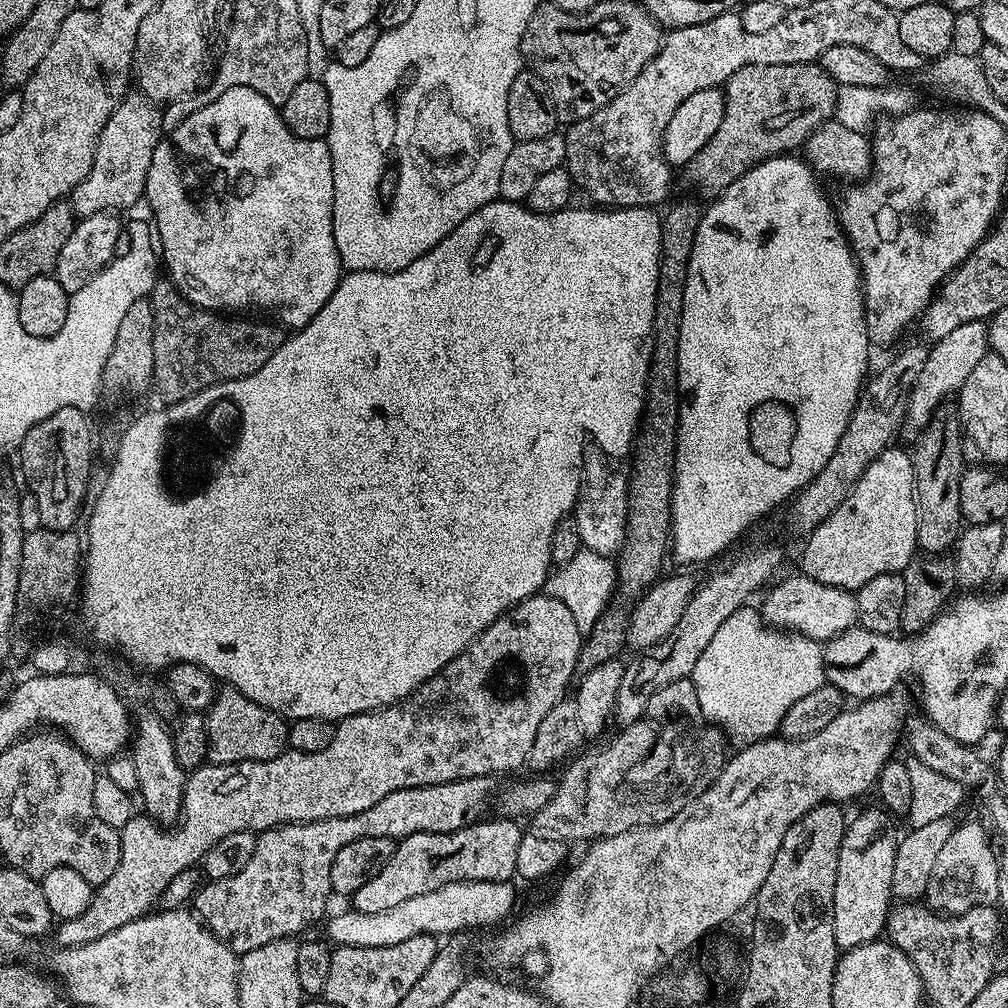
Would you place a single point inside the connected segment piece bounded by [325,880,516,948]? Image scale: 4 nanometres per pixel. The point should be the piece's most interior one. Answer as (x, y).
(461, 906)

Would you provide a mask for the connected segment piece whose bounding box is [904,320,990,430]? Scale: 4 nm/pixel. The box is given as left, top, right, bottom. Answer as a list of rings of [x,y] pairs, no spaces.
[[[983,320],[974,322],[962,322],[946,338],[935,341],[928,348],[928,357],[918,374],[918,378],[912,387],[912,393],[908,396],[908,409],[904,415],[904,428],[916,428],[923,430],[927,428],[932,420],[932,415],[941,404],[959,393],[962,382],[966,382],[974,366],[985,354],[990,351],[988,346],[988,325]]]

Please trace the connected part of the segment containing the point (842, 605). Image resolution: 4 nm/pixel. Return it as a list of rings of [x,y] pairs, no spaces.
[[[799,579],[784,580],[774,588],[767,589],[768,597],[762,607],[765,624],[821,642],[830,641],[848,628],[857,627],[858,606],[855,595],[849,589],[826,586],[817,580]]]

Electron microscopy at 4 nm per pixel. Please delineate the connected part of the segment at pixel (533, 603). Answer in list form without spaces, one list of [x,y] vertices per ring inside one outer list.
[[[537,594],[526,598],[522,602],[513,604],[509,612],[504,612],[493,624],[486,626],[486,630],[482,630],[482,634],[478,634],[478,638],[474,638],[474,642],[470,642],[470,646],[466,646],[466,650],[462,650],[462,654],[458,654],[450,662],[446,662],[446,666],[442,666],[442,670],[438,670],[438,674],[434,674],[434,678],[422,682],[422,686],[418,686],[406,698],[397,700],[396,703],[385,708],[375,708],[373,712],[359,712],[339,721],[336,724],[334,742],[330,742],[330,746],[326,746],[326,750],[318,750],[317,752],[285,750],[278,758],[270,758],[269,760],[251,760],[250,762],[238,762],[237,764],[205,762],[199,768],[191,769],[184,781],[182,822],[177,823],[175,826],[164,827],[147,814],[132,815],[130,822],[126,822],[126,826],[119,829],[120,861],[118,862],[118,867],[114,870],[114,874],[110,874],[110,878],[106,878],[106,882],[99,884],[93,891],[90,906],[86,906],[86,910],[82,910],[82,914],[78,914],[78,918],[70,918],[63,921],[59,925],[60,929],[58,929],[59,927],[55,929],[55,932],[57,931],[57,941],[55,943],[61,948],[82,946],[86,942],[94,942],[94,938],[102,938],[102,934],[110,934],[110,930],[118,930],[118,926],[126,926],[126,922],[134,922],[139,916],[149,915],[159,905],[162,890],[166,890],[166,886],[170,886],[170,881],[178,878],[178,874],[182,874],[182,870],[197,867],[203,861],[206,850],[210,850],[216,842],[226,838],[226,834],[246,831],[259,834],[266,831],[267,828],[277,828],[283,824],[305,824],[306,822],[318,822],[326,818],[342,818],[350,814],[362,814],[362,810],[370,810],[370,806],[374,806],[374,802],[382,802],[382,798],[386,798],[386,794],[394,794],[394,790],[406,790],[407,788],[417,788],[418,786],[434,786],[435,784],[454,782],[462,778],[496,776],[501,774],[500,772],[514,771],[519,764],[523,765],[527,761],[530,754],[530,746],[534,746],[534,734],[538,734],[538,725],[541,724],[542,718],[546,718],[546,713],[550,711],[550,706],[557,704],[567,693],[564,691],[567,690],[568,683],[570,683],[569,688],[573,683],[574,677],[578,672],[576,663],[580,657],[581,643],[582,633],[578,622],[574,622],[574,614],[570,614],[570,610],[566,610],[566,606],[562,606],[562,602],[558,602],[558,598],[547,594]]]

